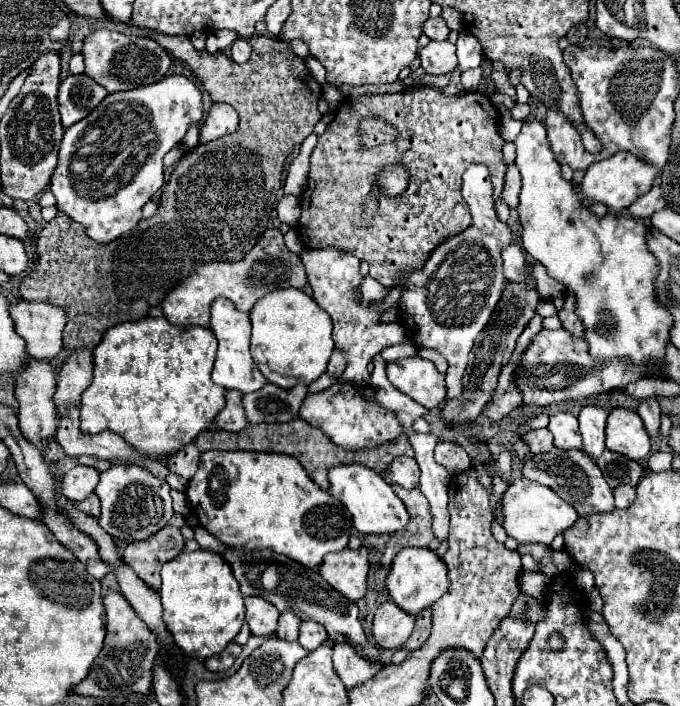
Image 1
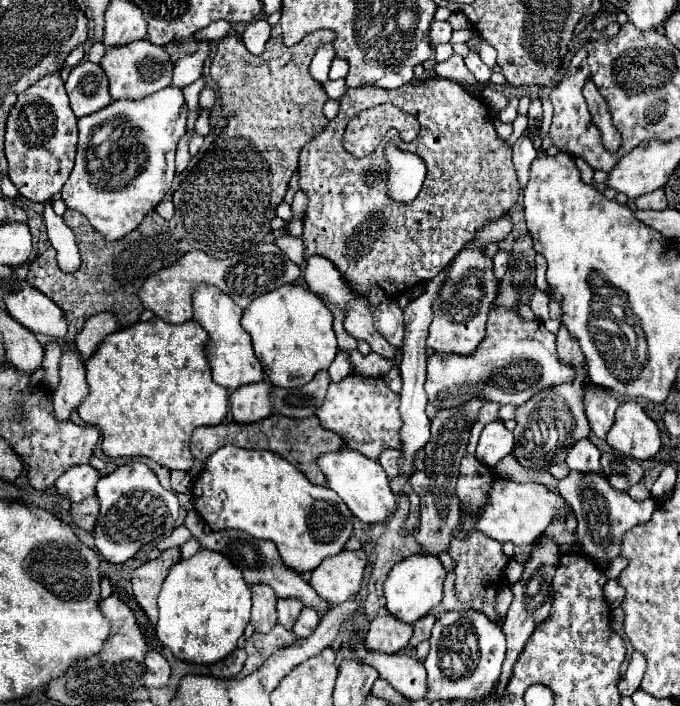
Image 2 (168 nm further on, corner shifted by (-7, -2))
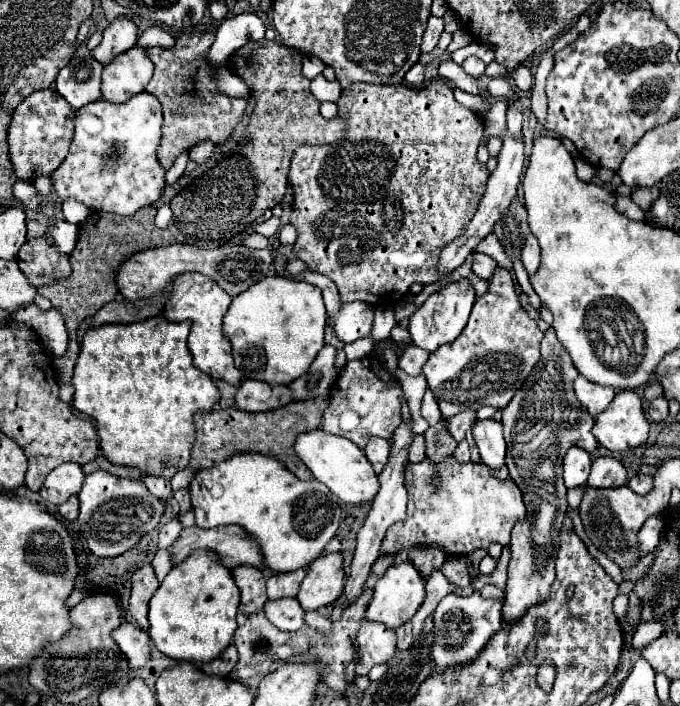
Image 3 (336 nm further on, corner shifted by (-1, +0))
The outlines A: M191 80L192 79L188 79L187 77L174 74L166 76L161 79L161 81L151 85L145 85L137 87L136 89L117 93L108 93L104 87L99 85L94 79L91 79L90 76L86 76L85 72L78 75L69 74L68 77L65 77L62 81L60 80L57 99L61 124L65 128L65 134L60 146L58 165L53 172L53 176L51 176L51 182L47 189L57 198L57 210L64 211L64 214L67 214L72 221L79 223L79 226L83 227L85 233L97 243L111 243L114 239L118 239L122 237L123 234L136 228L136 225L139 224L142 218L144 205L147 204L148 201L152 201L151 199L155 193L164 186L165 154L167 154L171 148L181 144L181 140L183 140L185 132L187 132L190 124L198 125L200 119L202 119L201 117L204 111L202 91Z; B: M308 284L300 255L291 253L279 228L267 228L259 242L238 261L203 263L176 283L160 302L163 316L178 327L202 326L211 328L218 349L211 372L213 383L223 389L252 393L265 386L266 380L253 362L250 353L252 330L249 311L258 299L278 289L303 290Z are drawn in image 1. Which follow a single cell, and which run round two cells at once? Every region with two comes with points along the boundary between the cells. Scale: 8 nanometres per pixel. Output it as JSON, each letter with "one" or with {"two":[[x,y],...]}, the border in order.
{"A":{"two":[[108,93],[97,106],[65,129]]},"B":{"two":[[247,314],[235,307],[224,295],[220,295],[210,303],[208,326]]}}

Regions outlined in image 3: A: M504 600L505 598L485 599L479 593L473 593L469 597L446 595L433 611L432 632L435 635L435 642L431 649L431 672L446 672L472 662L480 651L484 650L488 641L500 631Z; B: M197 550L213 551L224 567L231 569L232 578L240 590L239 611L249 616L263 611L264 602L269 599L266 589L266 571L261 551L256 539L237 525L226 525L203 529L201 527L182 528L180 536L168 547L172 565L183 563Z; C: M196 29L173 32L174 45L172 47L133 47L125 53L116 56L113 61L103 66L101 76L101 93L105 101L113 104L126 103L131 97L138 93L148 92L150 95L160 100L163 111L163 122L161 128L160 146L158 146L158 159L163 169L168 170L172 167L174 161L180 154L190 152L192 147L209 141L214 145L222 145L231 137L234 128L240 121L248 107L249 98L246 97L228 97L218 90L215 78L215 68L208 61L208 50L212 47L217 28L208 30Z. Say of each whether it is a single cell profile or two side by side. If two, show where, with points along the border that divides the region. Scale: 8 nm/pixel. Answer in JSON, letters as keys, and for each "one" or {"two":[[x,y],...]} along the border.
{"A":"one","B":{"two":[[230,568],[243,563],[263,569]]},"C":{"two":[[145,48],[145,54],[153,64],[153,73],[145,85],[145,91]]}}

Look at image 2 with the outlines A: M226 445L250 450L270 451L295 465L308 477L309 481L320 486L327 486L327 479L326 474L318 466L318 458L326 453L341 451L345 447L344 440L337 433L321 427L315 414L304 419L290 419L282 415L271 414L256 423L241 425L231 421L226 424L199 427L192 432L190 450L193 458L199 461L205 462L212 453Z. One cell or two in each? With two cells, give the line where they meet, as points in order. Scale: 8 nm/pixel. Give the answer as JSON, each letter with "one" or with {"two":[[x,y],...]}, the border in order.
{"A":"one"}

